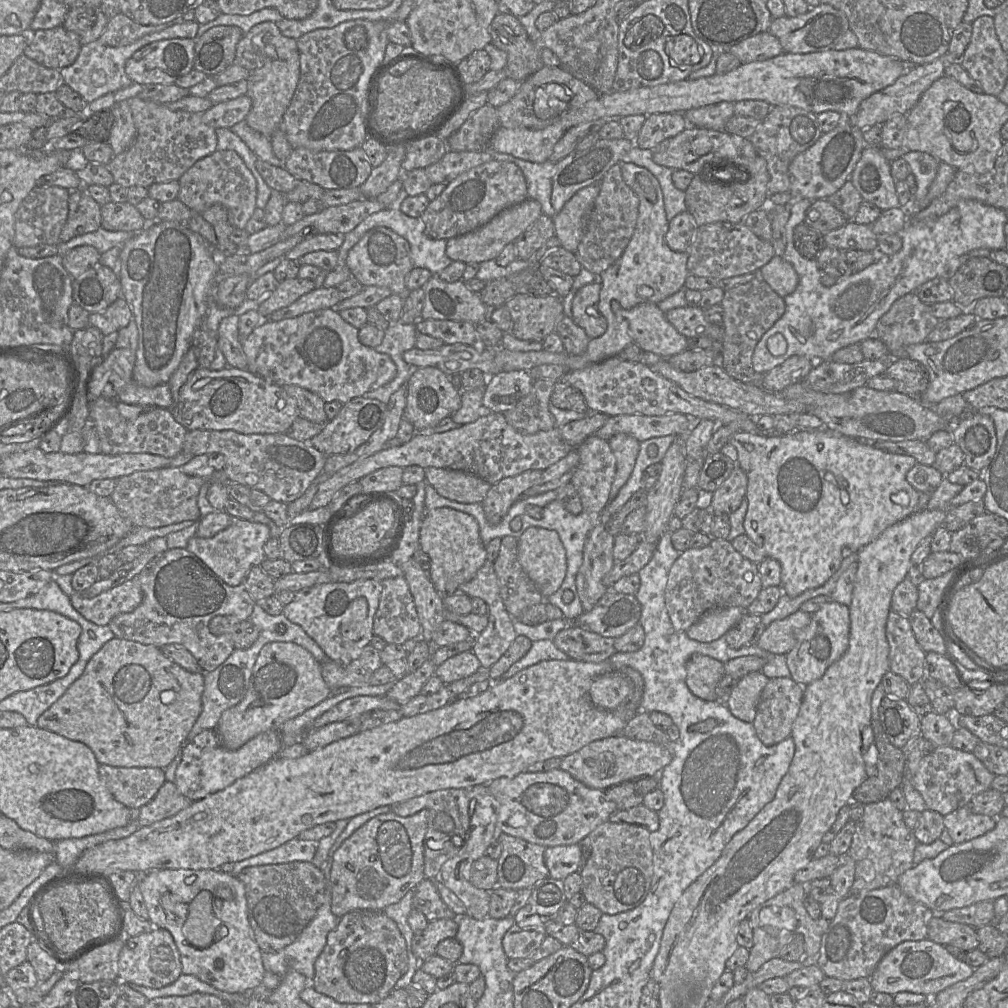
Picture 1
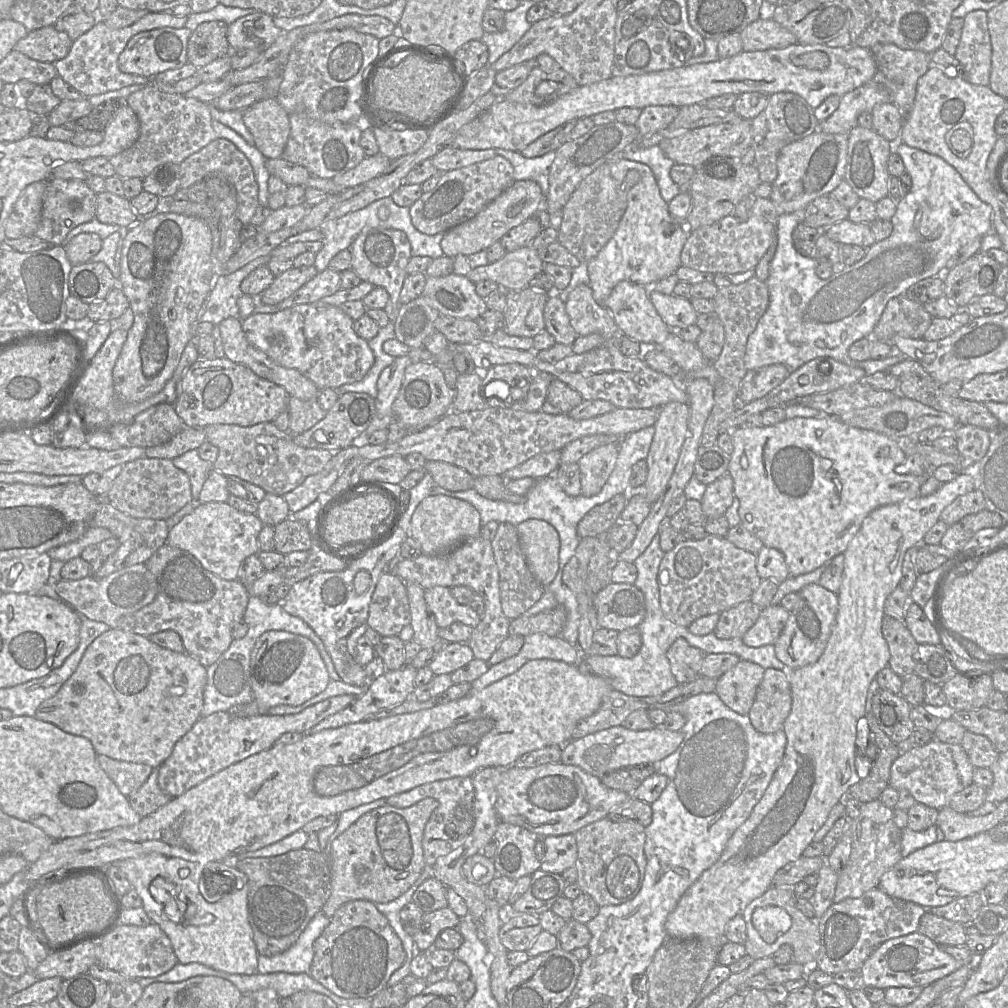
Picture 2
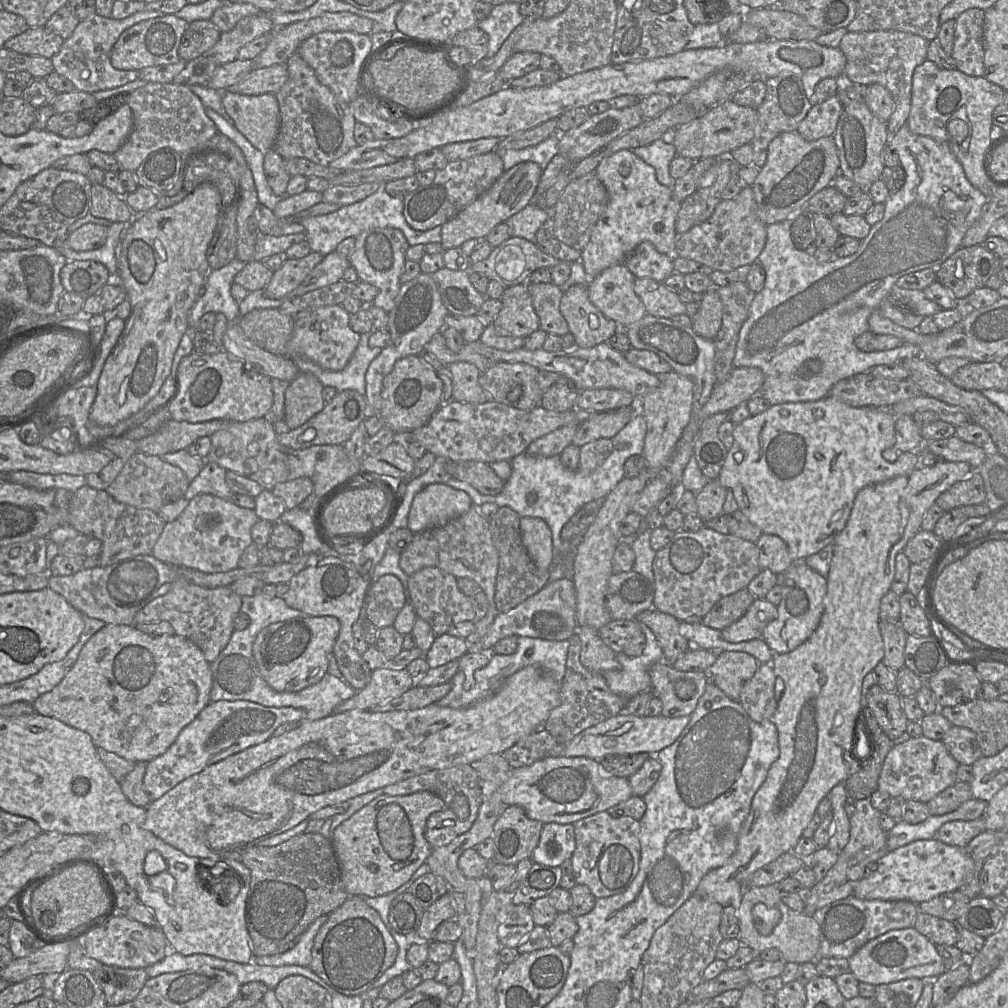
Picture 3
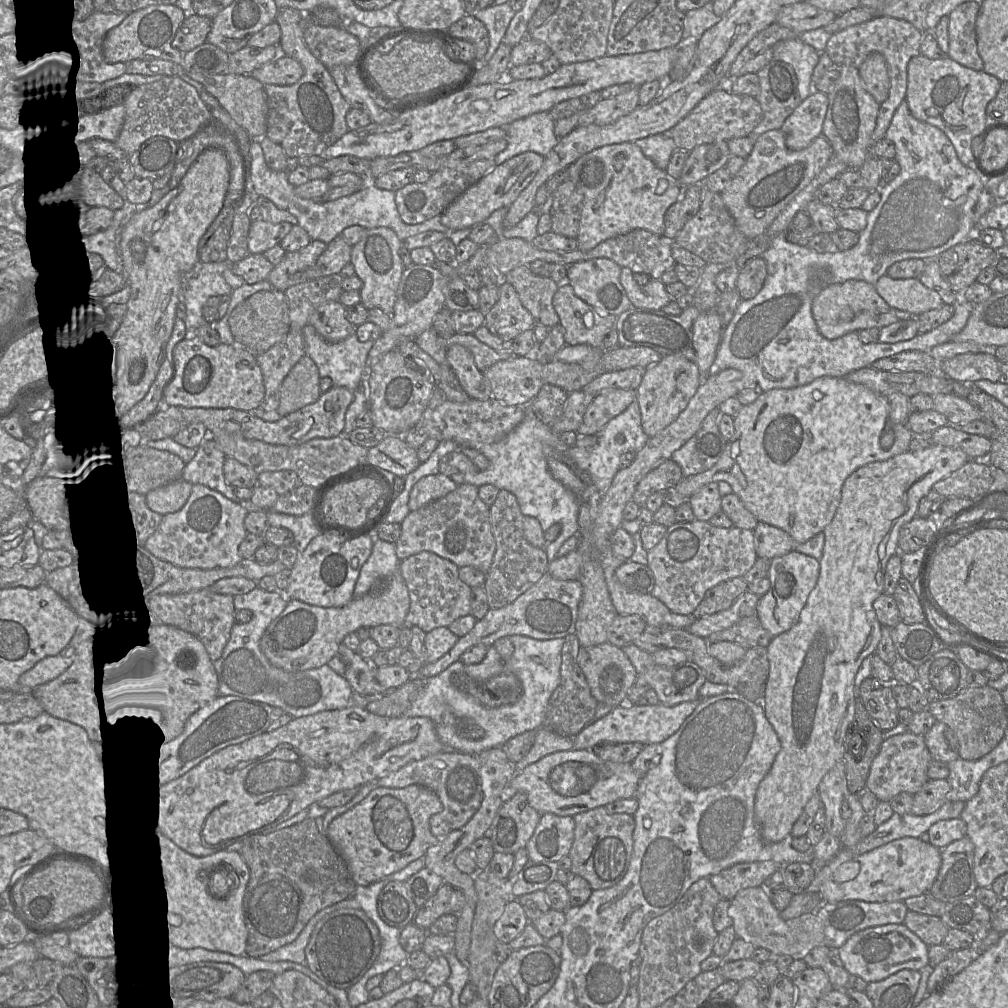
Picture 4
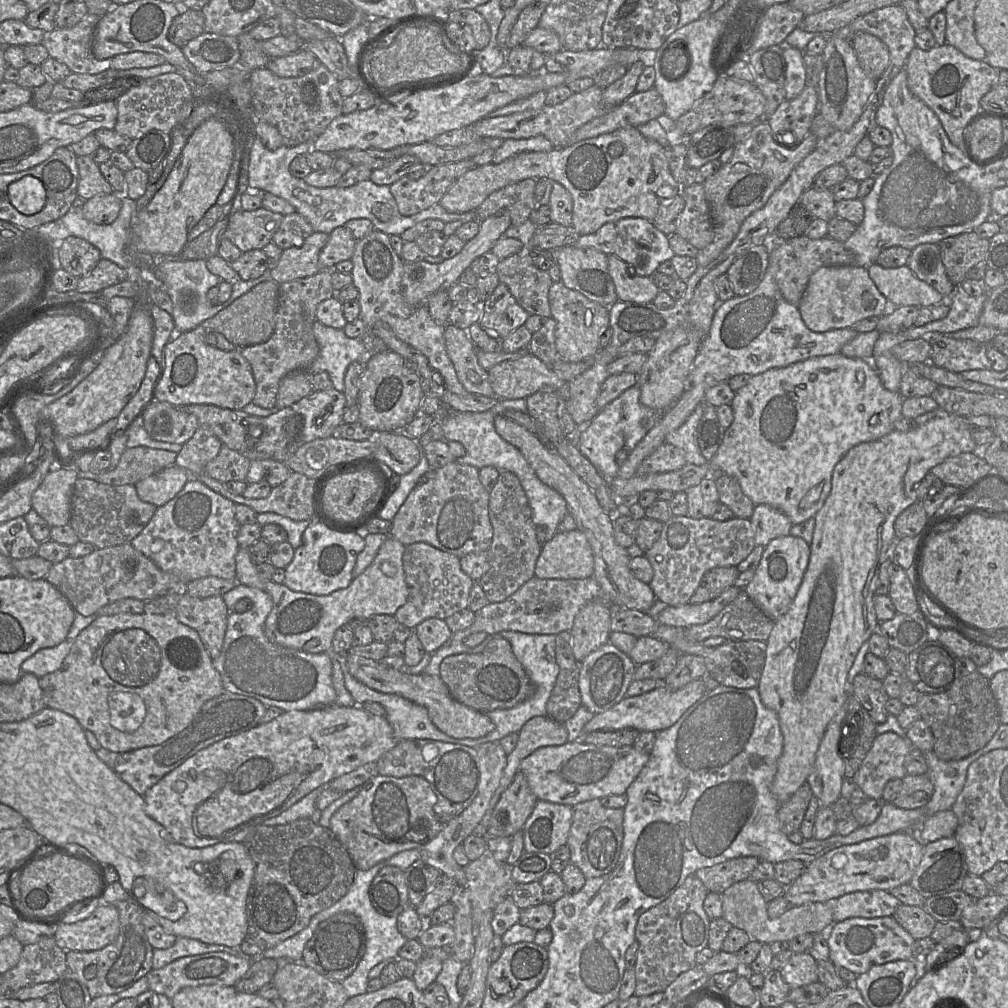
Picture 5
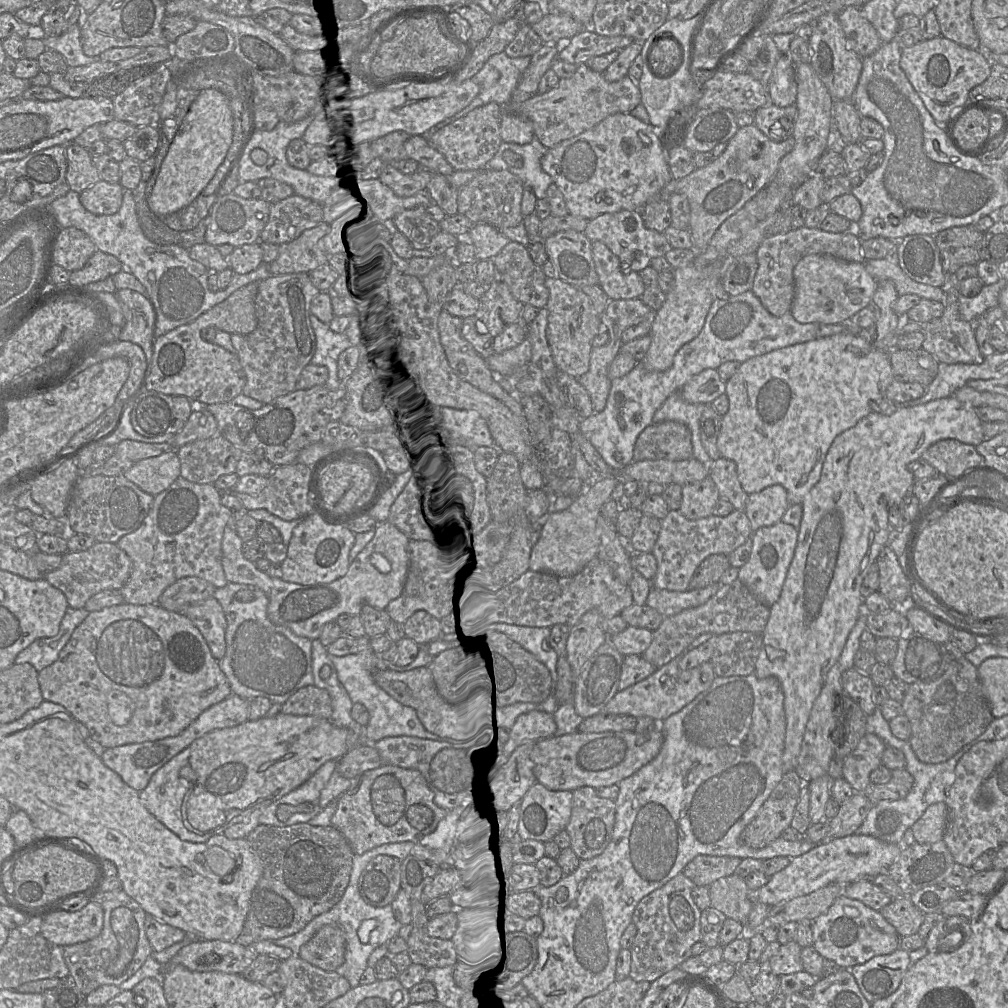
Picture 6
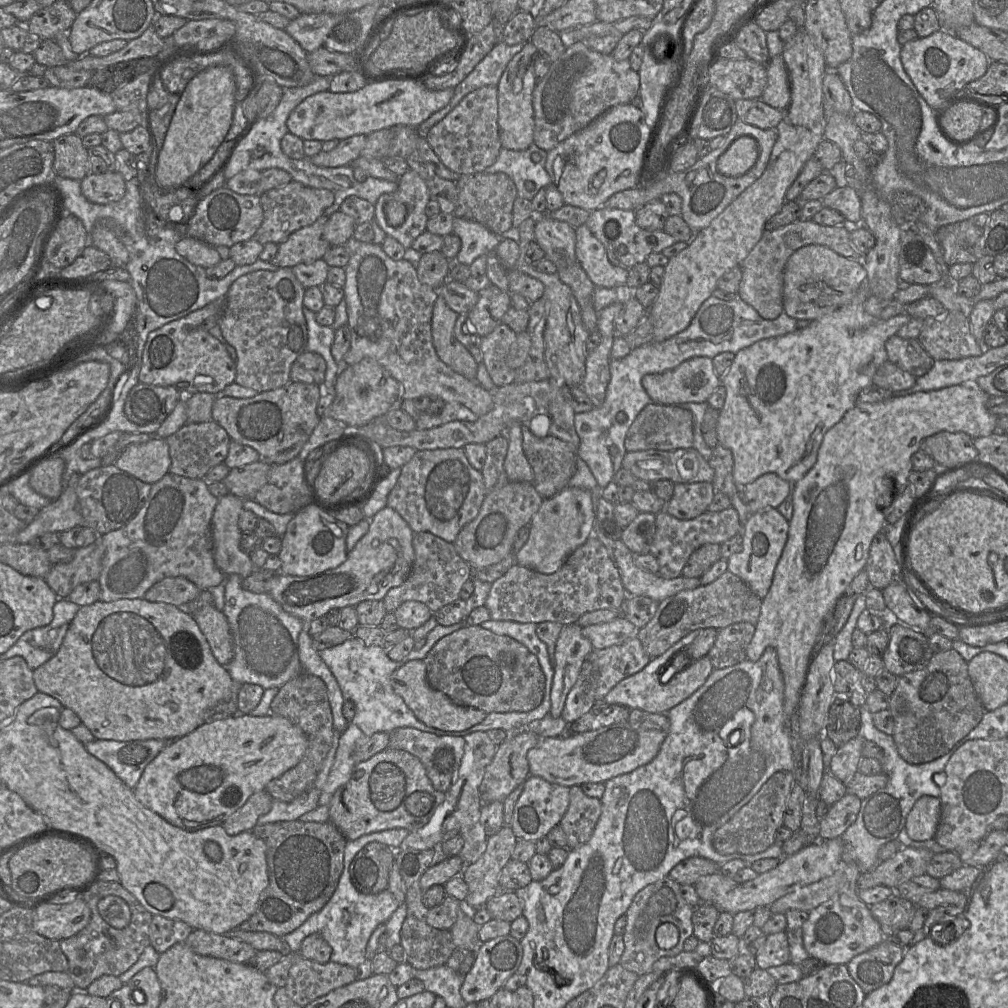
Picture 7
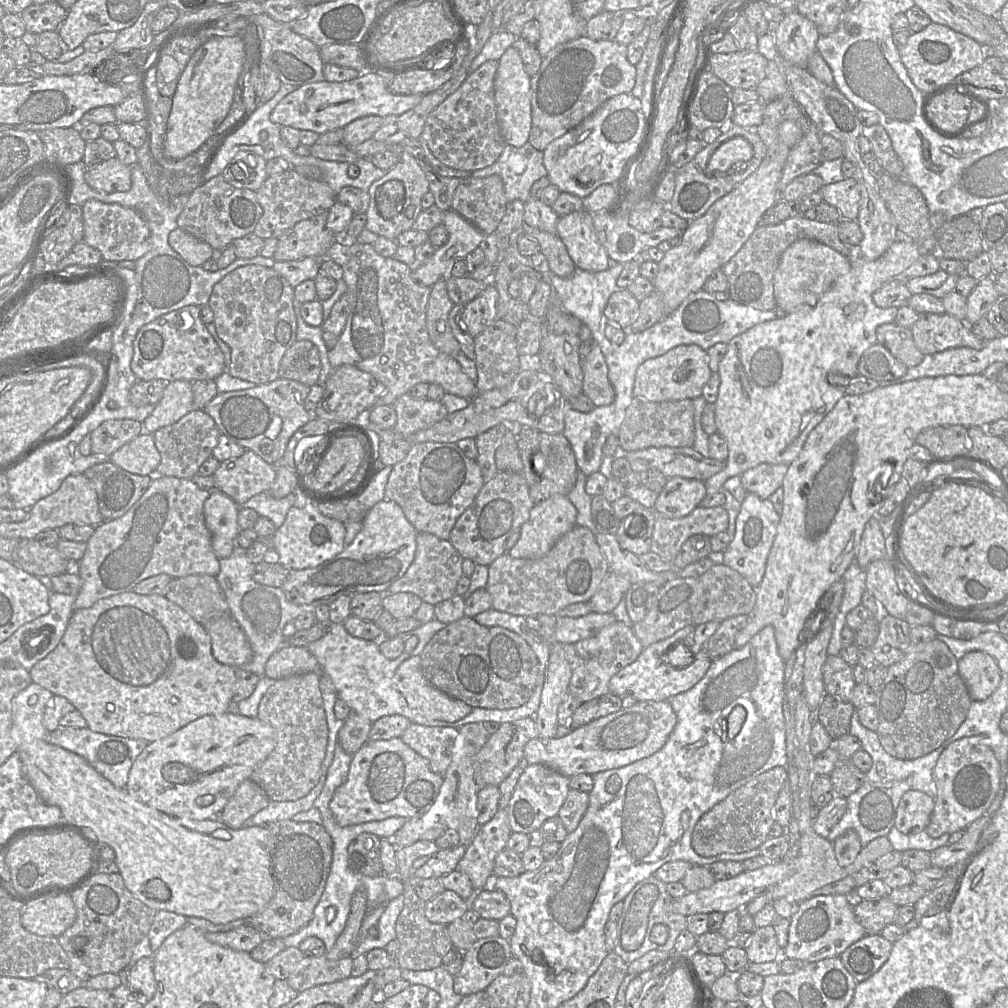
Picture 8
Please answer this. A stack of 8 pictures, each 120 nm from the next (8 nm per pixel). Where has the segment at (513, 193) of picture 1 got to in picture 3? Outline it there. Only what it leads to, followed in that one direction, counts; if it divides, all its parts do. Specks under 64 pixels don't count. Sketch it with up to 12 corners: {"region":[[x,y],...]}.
{"region":[[492,151],[450,161],[403,197],[414,230],[442,226],[504,172]]}

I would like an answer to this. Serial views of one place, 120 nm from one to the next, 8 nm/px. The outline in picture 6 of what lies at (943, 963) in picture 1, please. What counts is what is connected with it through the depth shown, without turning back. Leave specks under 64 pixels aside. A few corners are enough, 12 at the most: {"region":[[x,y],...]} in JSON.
{"region":[[839,896],[814,919],[813,947],[852,968],[899,949],[880,912]]}

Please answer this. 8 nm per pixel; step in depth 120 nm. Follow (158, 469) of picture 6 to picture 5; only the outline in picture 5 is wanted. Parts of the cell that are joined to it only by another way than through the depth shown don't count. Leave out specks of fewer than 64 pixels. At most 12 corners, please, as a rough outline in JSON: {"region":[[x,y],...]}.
{"region":[[179,466],[135,484],[139,498],[157,508],[190,480]]}

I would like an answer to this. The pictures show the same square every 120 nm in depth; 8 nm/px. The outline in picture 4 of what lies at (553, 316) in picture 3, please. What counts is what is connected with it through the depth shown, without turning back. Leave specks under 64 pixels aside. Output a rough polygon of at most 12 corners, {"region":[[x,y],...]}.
{"region":[[528,265],[502,279],[515,288],[536,323],[560,324],[553,307],[559,286]]}

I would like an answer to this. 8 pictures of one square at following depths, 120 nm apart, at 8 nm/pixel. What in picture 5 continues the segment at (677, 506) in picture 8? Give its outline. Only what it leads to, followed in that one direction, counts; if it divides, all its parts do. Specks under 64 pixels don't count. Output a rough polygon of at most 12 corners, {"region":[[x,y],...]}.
{"region":[[712,477],[686,490],[688,516],[709,518],[719,504]]}

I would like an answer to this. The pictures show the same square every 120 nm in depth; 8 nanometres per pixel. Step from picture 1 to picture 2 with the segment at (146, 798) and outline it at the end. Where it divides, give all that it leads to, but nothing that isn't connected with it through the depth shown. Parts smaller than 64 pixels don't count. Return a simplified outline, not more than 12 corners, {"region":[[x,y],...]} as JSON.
{"region":[[97,757],[126,797],[153,771],[147,764]]}

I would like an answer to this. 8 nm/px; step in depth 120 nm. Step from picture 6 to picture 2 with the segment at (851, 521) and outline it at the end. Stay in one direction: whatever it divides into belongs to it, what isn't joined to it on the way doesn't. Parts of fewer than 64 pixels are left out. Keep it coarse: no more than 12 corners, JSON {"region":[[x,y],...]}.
{"region":[[964,469],[873,510],[844,551],[821,657],[792,669],[783,760],[668,915],[724,936],[860,778],[905,552],[977,488]]}

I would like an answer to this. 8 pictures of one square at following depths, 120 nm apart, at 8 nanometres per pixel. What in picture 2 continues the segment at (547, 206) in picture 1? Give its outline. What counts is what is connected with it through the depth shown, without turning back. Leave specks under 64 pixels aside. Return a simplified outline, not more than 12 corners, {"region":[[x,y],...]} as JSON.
{"region":[[497,149],[512,165],[514,181],[535,181],[544,198],[555,151],[534,158]]}

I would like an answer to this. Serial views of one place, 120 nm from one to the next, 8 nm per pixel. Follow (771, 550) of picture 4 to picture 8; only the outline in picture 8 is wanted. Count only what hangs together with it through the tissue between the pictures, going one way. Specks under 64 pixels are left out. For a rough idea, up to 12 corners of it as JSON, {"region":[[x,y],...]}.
{"region":[[759,464],[742,473],[747,493],[769,499],[787,464]]}

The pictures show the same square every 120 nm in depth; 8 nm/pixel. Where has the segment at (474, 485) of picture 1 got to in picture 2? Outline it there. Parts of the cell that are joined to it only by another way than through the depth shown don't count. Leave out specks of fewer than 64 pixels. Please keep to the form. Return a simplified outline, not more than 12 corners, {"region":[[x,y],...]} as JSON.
{"region":[[442,461],[424,468],[435,484],[452,492],[473,489],[474,476]]}

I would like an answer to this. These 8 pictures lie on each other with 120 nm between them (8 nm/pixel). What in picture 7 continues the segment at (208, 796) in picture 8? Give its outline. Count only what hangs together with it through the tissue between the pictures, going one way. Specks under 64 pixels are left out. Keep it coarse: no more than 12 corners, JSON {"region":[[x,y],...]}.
{"region":[[237,713],[170,740],[133,792],[181,829],[222,826],[297,765],[304,732]]}

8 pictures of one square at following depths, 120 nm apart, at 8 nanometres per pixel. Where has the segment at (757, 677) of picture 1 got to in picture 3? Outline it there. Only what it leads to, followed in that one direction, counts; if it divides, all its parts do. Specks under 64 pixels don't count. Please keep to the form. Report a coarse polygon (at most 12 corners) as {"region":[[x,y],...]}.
{"region":[[719,652],[708,678],[730,699],[759,665],[745,652]]}

